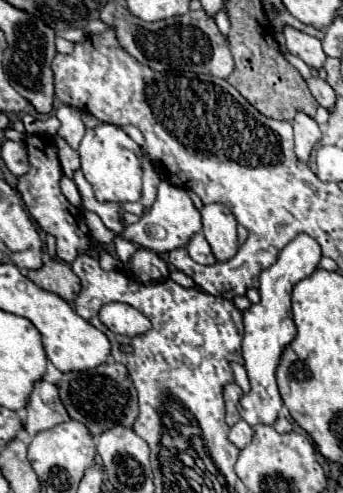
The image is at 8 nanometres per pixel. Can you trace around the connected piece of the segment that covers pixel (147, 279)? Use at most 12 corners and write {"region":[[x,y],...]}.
{"region":[[139,247],[125,265],[137,283],[169,277],[167,263]]}

